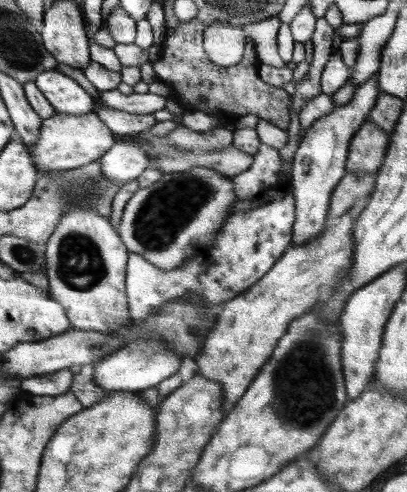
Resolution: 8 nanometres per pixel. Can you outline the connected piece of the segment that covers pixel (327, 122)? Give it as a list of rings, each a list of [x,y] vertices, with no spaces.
[[[375,73],[354,90],[354,95],[347,104],[335,108],[327,117],[318,118],[311,128],[303,133],[304,136],[300,139],[294,154],[290,174],[296,208],[296,219],[292,228],[293,245],[307,244],[324,231],[331,193],[346,173],[350,140],[359,127],[368,120],[369,112],[375,107],[378,95],[378,73]]]

